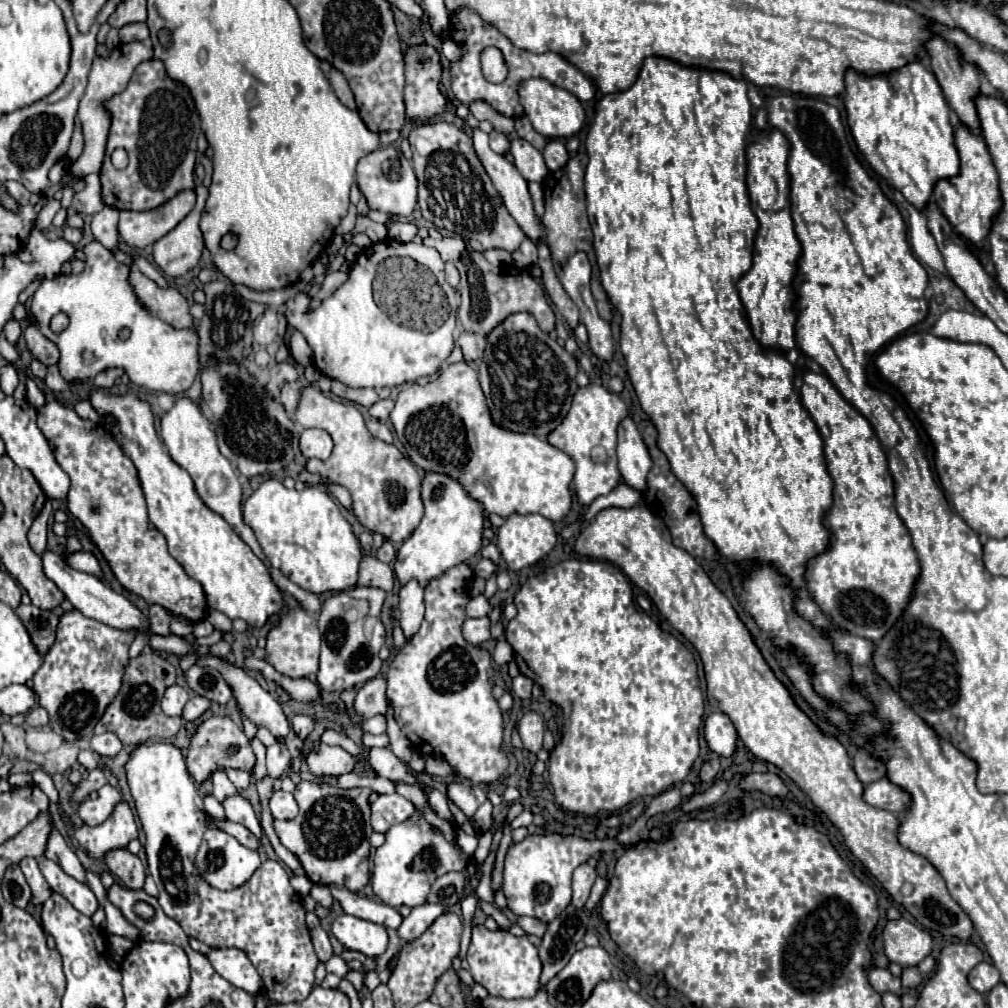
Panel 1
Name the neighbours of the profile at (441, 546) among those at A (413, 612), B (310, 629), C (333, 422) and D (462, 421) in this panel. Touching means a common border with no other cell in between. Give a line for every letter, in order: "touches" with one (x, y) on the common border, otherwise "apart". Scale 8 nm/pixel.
A: touches (416, 582)
B: apart
C: touches (422, 515)
D: touches (462, 488)

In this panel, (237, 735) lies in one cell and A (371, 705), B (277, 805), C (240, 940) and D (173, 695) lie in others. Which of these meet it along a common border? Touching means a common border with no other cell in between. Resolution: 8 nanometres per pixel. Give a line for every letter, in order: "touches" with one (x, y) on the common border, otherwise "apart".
A: apart
B: apart
C: touches (188, 771)
D: apart

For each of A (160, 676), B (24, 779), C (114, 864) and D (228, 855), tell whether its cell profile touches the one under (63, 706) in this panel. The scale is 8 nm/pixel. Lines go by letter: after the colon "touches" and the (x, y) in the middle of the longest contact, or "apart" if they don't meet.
A: touches (114, 696)
B: apart
C: apart
D: apart

